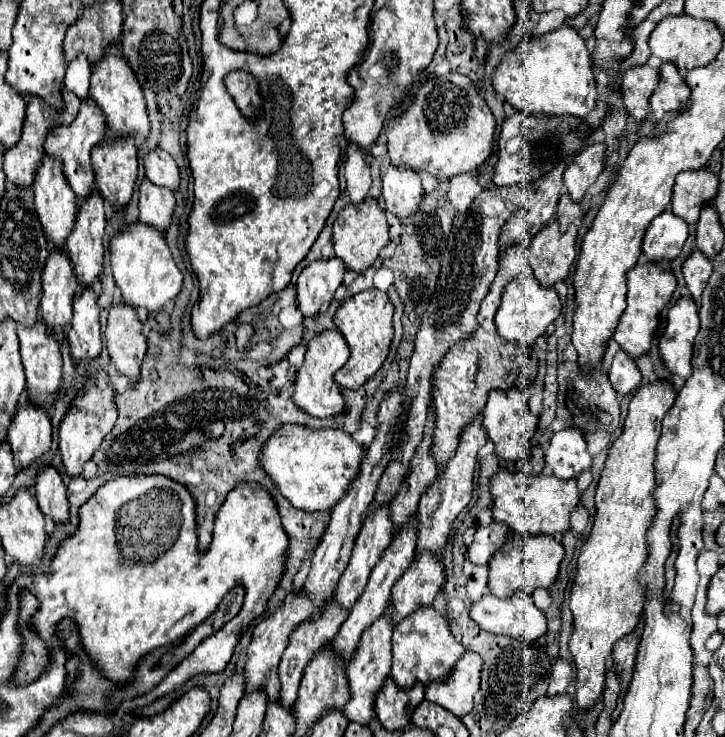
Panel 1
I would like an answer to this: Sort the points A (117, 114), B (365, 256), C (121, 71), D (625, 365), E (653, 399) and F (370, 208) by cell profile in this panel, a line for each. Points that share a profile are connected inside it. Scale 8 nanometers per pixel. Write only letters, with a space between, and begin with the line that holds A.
A C
B F
D
E

